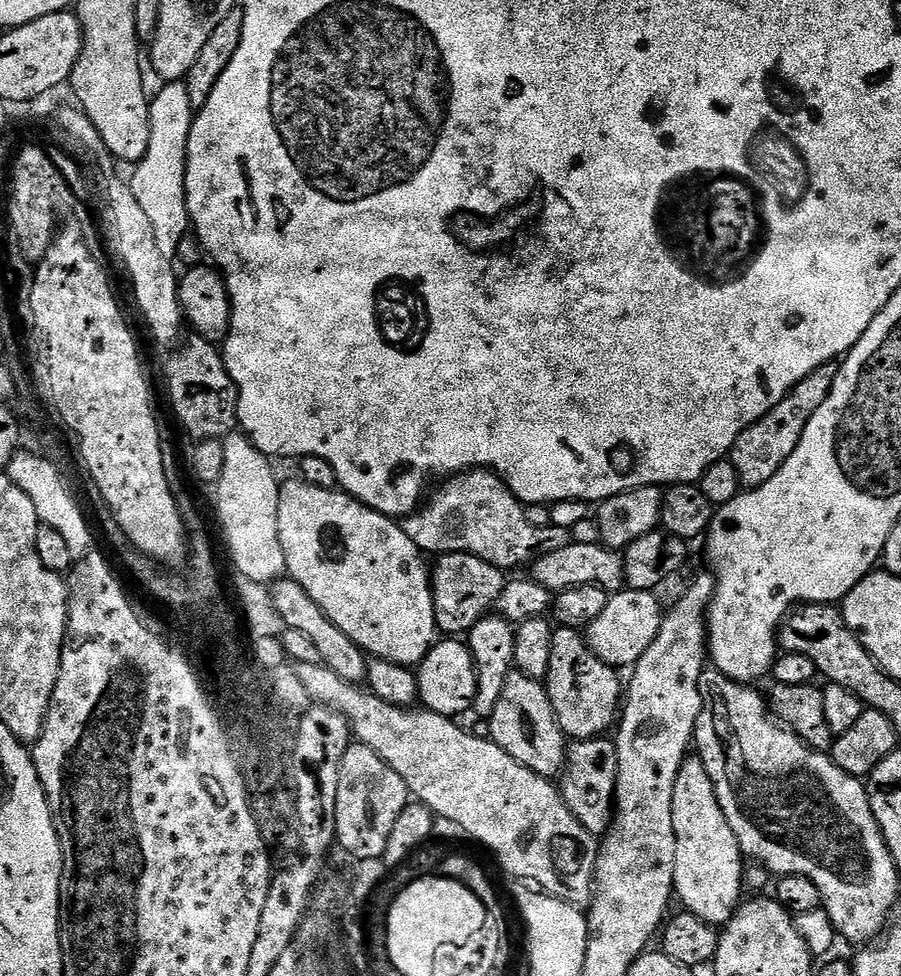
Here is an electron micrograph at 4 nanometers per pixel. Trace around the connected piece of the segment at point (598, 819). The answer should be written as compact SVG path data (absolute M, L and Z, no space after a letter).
M611 739L577 740L568 744L568 760L558 777L560 797L591 836L603 838L612 827L617 782L618 750Z

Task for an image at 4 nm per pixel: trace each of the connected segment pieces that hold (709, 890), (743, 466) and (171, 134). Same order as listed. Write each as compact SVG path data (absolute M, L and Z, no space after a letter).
M698 758L685 759L678 770L678 778L674 782L674 834L676 835L676 861L674 862L674 896L681 900L683 907L702 918L707 924L723 926L727 924L736 909L742 903L740 891L745 891L746 857L740 851L738 838L734 838L734 830L730 830L730 822L726 822L726 814L722 814L722 806L716 797L716 784L710 782L710 774L706 774L704 763Z
M833 362L818 366L818 370L806 374L802 382L795 384L786 394L786 398L782 398L782 402L774 406L774 410L758 418L754 426L742 430L742 434L734 442L730 453L734 470L738 470L741 489L766 486L766 482L770 482L770 478L774 478L774 474L782 470L786 458L790 458L790 454L798 450L798 442L802 442L802 434L806 434L806 426L810 426L810 418L814 418L818 406L826 402L834 386L834 378L838 378L839 373L839 363Z
M168 82L163 85L157 96L151 97L150 141L146 154L133 169L129 188L141 203L150 222L154 225L154 234L158 239L158 250L162 256L175 259L176 254L184 266L196 266L201 263L202 245L190 230L191 220L188 214L188 203L185 202L185 166L188 159L189 130L192 128L194 109L190 102L187 83Z

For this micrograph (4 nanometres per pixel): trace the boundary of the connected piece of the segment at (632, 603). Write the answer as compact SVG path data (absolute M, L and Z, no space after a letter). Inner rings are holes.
M625 587L623 592L611 593L606 602L606 610L596 619L586 630L586 639L588 645L602 658L602 662L612 665L617 670L627 669L650 650L650 642L660 629L662 619L662 607L656 601L658 598L656 592L643 592ZM628 664L628 665L627 665Z

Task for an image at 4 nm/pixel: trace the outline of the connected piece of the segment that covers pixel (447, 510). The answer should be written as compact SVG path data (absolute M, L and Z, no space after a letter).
M469 470L445 479L444 484L428 501L410 516L403 517L406 538L420 548L421 553L469 552L490 566L505 570L530 566L554 550L572 543L572 533L566 528L539 528L526 519L525 505L508 485L491 470Z

